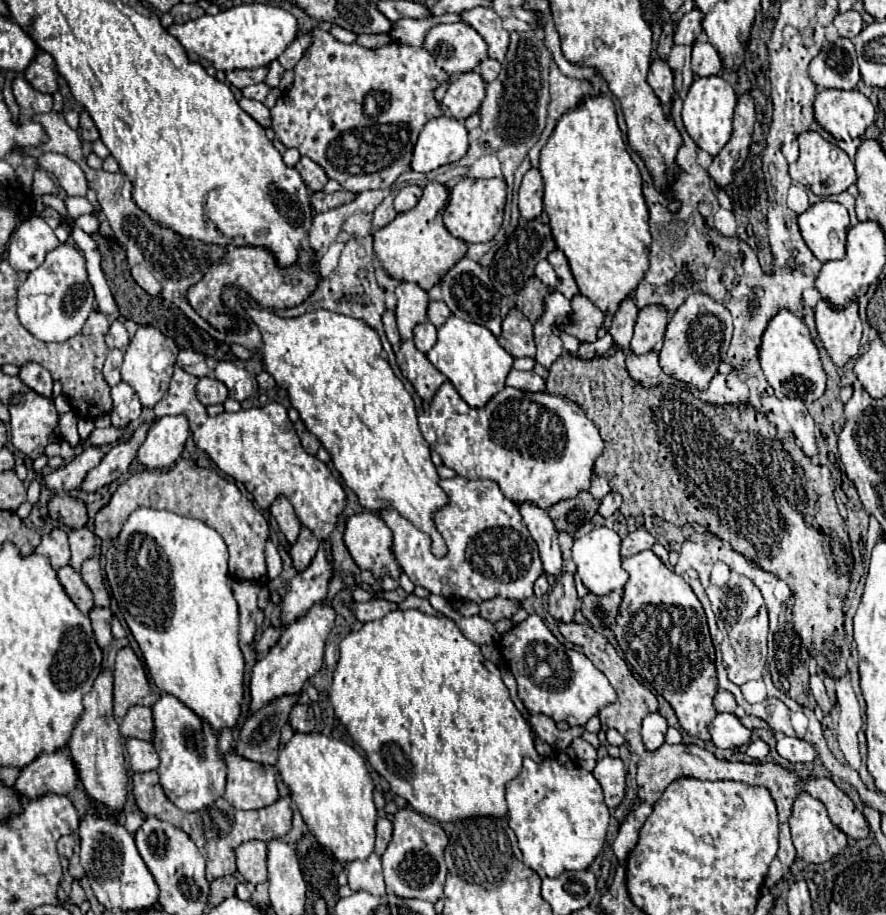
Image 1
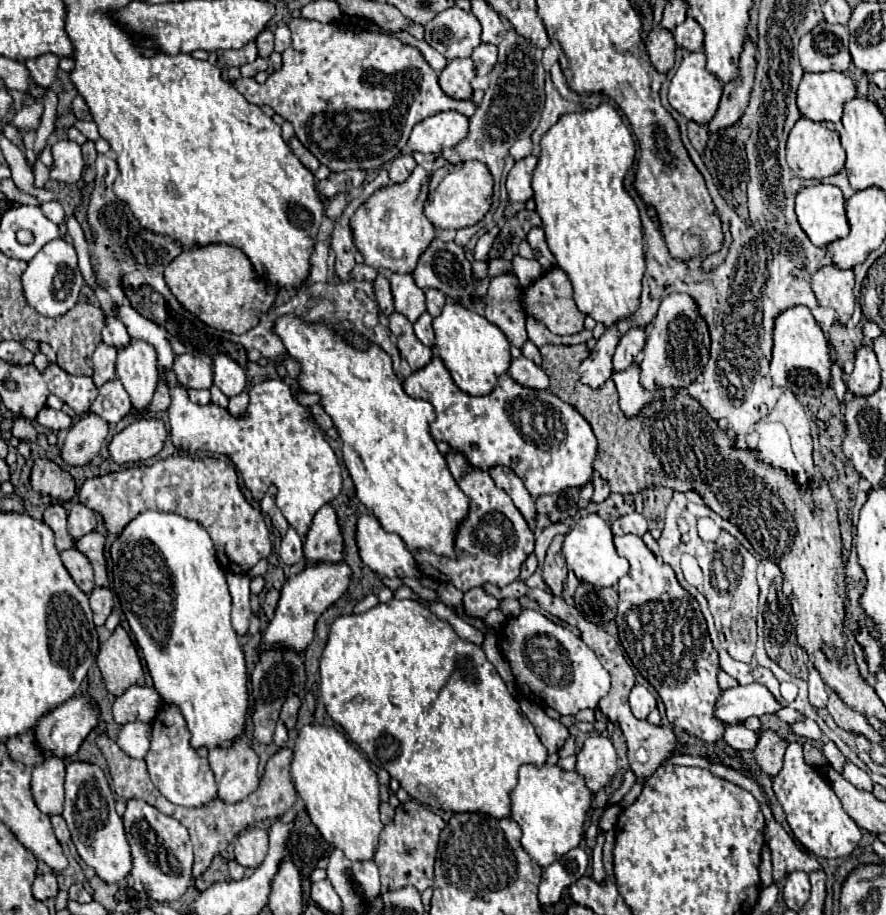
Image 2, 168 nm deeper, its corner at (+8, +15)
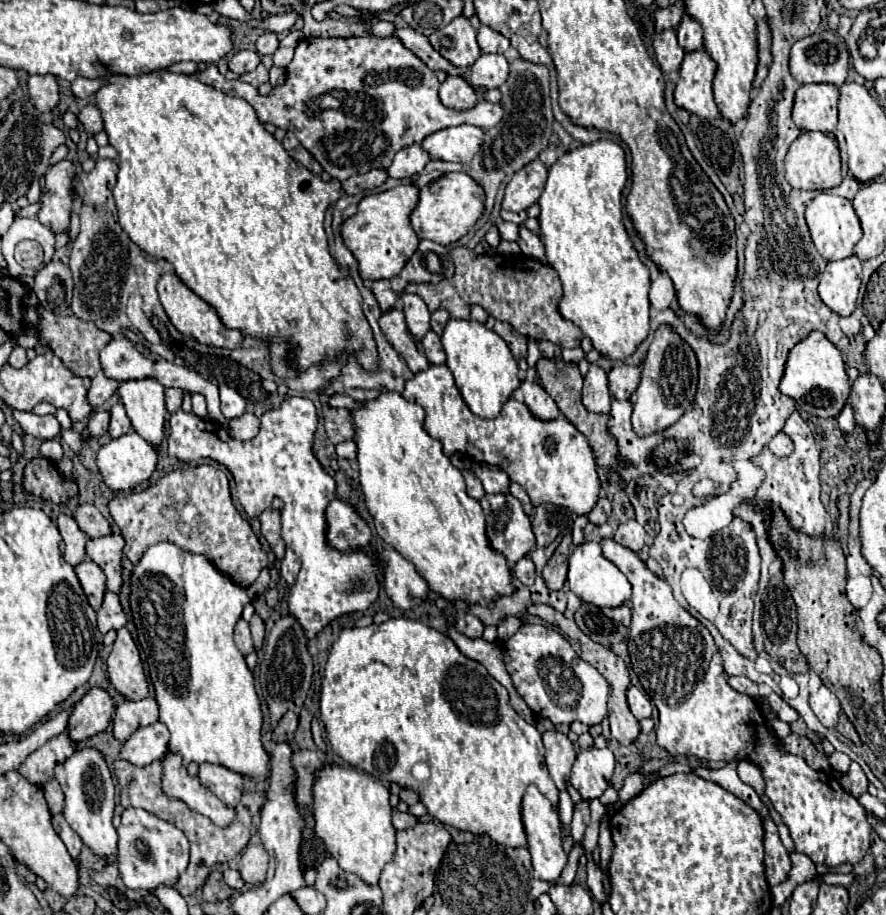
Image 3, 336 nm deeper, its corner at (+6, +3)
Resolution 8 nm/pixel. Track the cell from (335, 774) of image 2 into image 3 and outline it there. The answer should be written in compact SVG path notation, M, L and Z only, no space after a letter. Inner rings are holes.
M332 762L316 772L312 796L316 836L326 844L328 852L338 860L344 872L360 876L366 884L378 884L382 868L392 860L396 850L388 788L362 770Z

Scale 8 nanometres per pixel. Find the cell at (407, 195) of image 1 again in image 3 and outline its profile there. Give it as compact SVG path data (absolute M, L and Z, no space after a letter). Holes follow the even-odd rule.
M414 144L412 148L404 148L396 154L392 168L388 168L388 176L396 178L396 180L412 178L424 170L428 160L430 160L430 156L420 148L420 144Z

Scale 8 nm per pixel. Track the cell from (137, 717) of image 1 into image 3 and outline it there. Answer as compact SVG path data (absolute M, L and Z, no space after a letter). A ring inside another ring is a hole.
M144 698L138 702L124 700L116 706L114 714L114 736L118 740L128 740L138 728L150 726L158 720L158 704L154 698Z

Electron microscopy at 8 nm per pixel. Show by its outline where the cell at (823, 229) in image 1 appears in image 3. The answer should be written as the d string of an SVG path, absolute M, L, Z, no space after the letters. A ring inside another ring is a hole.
M820 192L808 206L806 206L806 224L812 236L812 242L818 250L818 254L832 262L832 260L844 260L852 256L852 248L862 238L862 228L858 222L858 216L850 204L850 200L840 198L836 194Z

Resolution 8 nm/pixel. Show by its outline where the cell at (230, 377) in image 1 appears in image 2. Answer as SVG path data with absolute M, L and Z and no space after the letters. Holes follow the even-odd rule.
M220 354L214 358L214 384L232 398L244 390L246 374L232 358Z

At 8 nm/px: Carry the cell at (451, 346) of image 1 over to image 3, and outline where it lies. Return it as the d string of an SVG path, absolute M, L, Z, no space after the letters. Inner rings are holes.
M450 318L442 332L442 346L448 356L446 366L454 374L456 386L468 404L468 408L480 418L498 416L504 402L510 398L512 390L518 388L518 364L508 348L508 344L496 336L496 332L488 330L484 324L476 320L456 320Z

